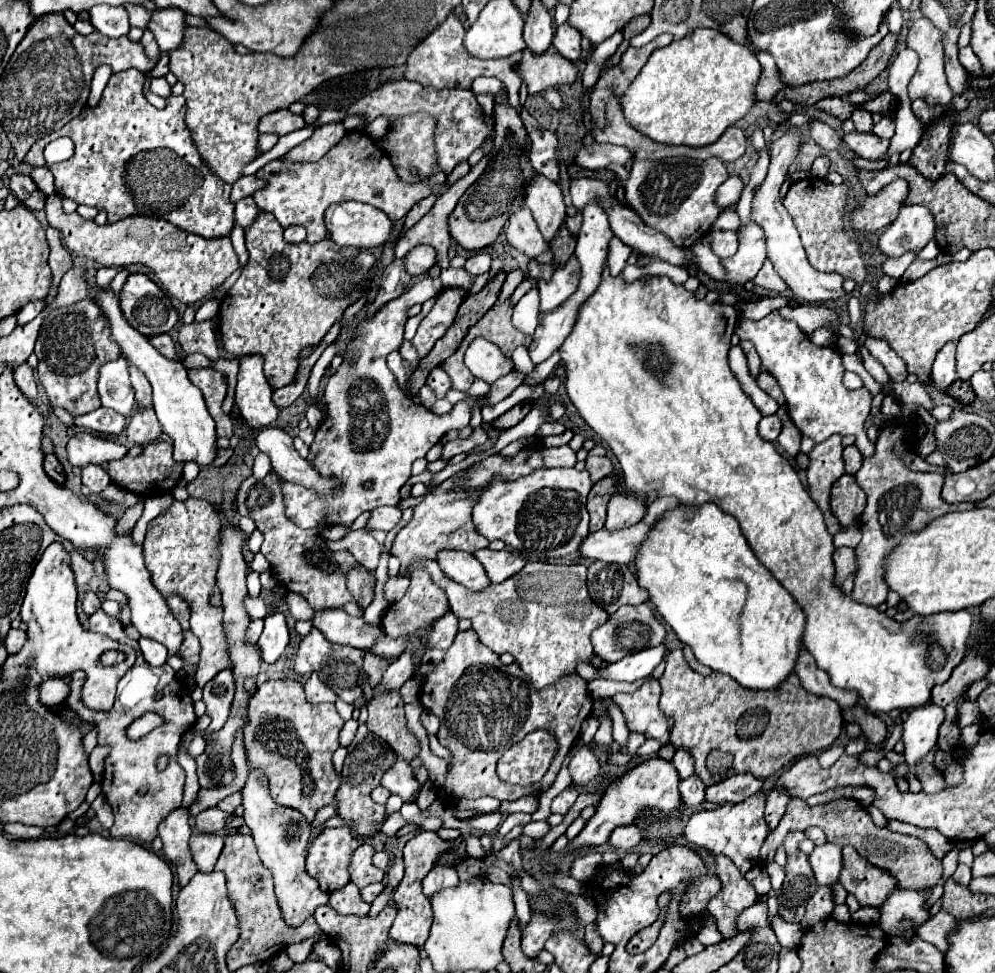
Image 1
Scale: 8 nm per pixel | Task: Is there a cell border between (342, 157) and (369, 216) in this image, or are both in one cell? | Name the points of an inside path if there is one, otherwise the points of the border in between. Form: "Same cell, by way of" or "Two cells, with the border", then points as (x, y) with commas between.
Two cells, with the border (330, 240), (324, 216), (327, 209), (337, 203), (355, 200), (371, 204), (373, 207), (383, 210), (384, 214), (387, 214), (394, 222)

